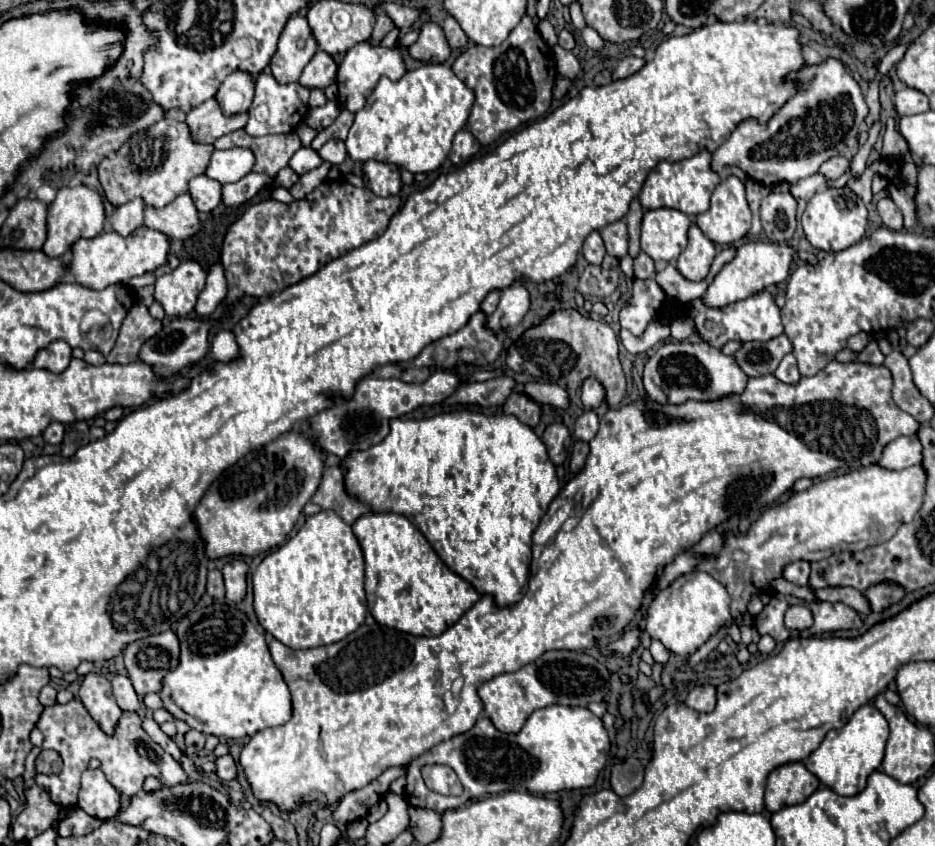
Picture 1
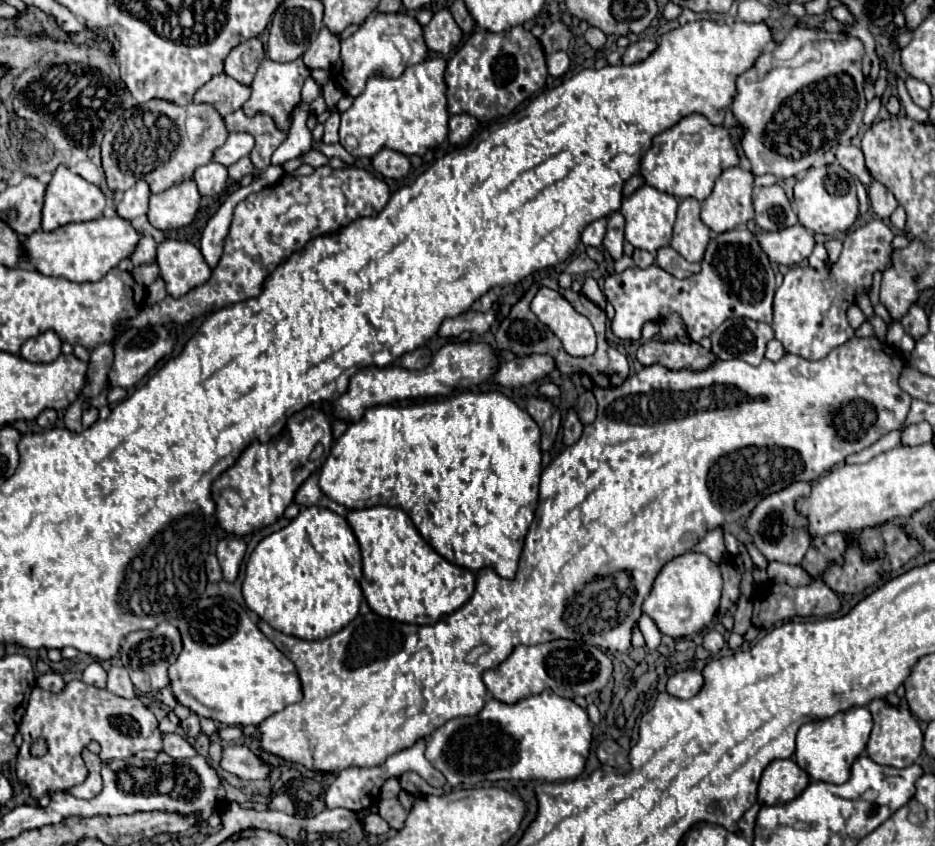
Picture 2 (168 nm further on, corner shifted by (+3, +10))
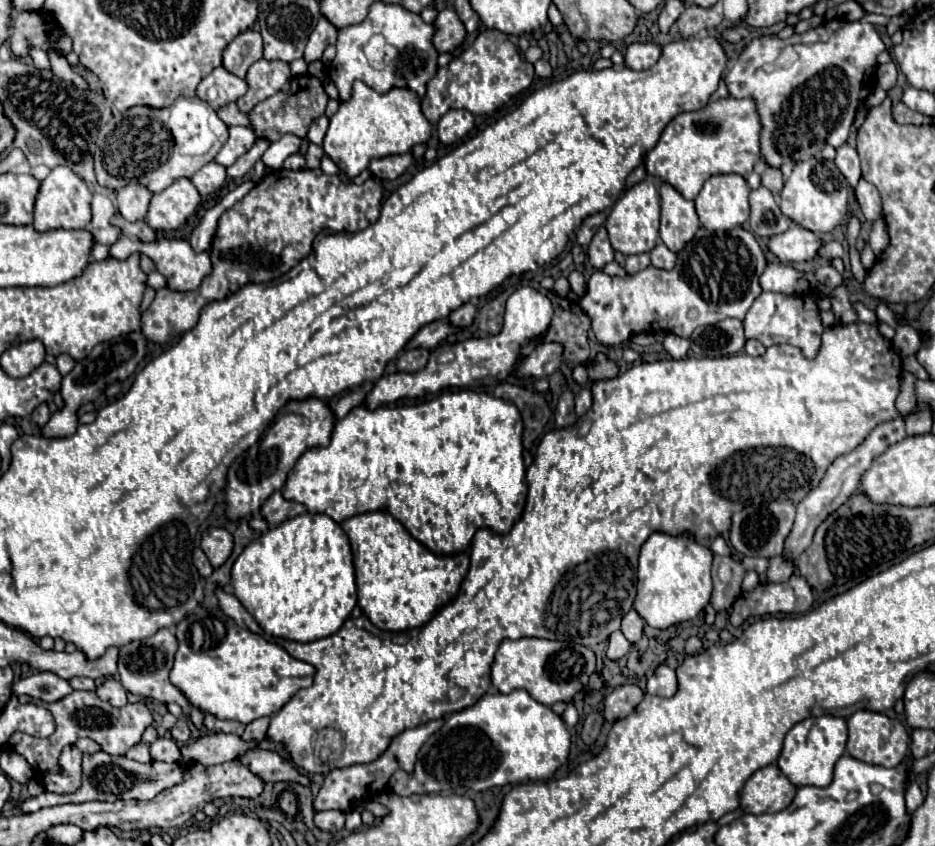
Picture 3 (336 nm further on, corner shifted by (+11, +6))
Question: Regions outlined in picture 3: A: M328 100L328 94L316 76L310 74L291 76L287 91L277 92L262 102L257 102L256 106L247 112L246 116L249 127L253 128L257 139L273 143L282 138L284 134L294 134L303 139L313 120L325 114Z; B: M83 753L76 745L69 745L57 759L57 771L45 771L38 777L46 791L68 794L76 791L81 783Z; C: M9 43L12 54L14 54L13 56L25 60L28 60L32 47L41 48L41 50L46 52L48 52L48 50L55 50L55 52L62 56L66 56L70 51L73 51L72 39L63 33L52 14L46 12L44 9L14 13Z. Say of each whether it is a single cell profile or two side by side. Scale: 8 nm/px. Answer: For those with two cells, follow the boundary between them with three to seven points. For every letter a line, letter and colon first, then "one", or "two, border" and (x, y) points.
A: one
B: one
C: one

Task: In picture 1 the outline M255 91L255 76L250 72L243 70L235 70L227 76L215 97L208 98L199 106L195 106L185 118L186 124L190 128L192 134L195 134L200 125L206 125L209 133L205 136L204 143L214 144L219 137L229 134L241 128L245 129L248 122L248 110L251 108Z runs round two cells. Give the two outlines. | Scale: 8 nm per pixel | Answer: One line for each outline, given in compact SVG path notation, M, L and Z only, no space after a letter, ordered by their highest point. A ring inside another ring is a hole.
M235 70L223 80L215 98L225 115L231 116L248 112L253 102L254 91L255 76L247 71Z
M215 97L208 98L199 106L195 106L186 115L185 122L192 134L197 132L200 125L208 126L209 133L205 136L204 143L209 144L214 144L215 140L229 132L245 129L249 117L248 112L225 115Z

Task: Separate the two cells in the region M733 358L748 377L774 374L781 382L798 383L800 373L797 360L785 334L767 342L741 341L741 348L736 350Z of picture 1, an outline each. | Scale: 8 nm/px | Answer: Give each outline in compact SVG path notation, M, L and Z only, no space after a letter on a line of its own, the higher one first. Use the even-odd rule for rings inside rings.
M785 334L760 342L741 341L741 348L733 354L735 362L748 377L774 374L783 356L792 353L792 345Z
M793 353L783 356L783 359L779 362L779 366L775 369L774 375L781 382L788 384L798 383L800 373L797 360L793 356Z

